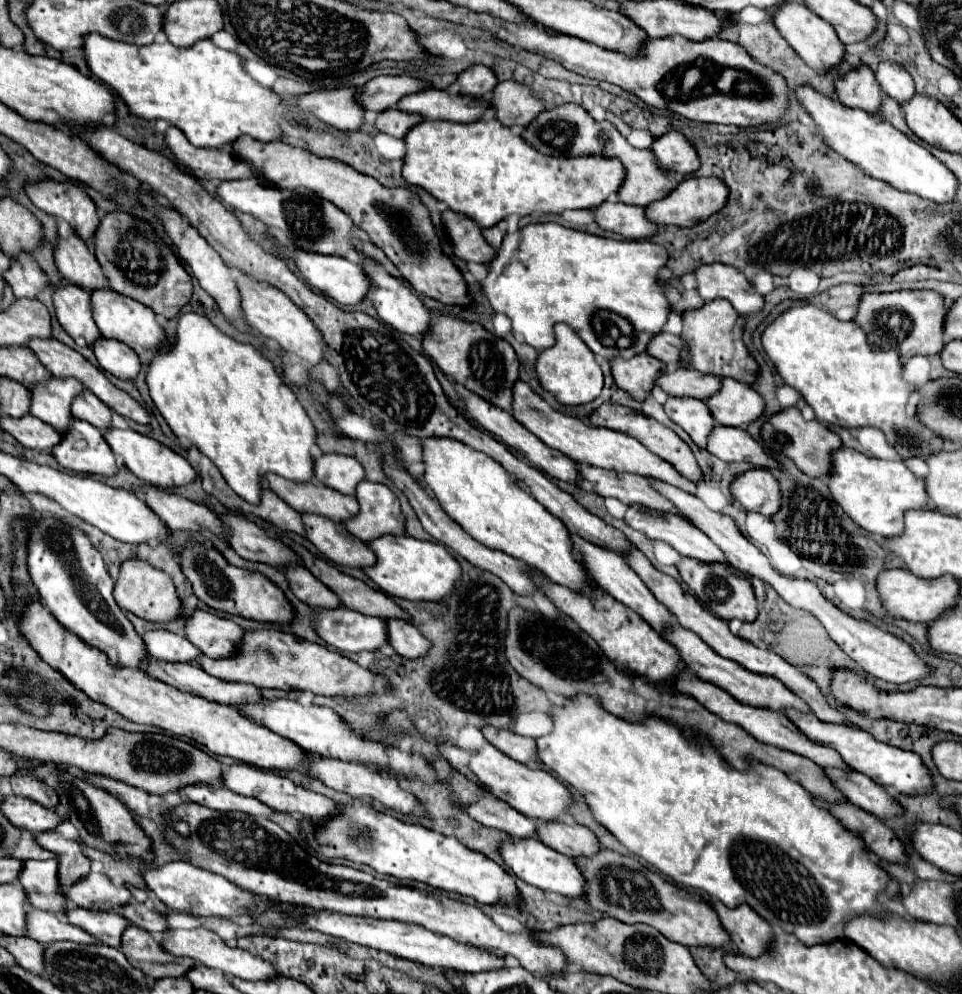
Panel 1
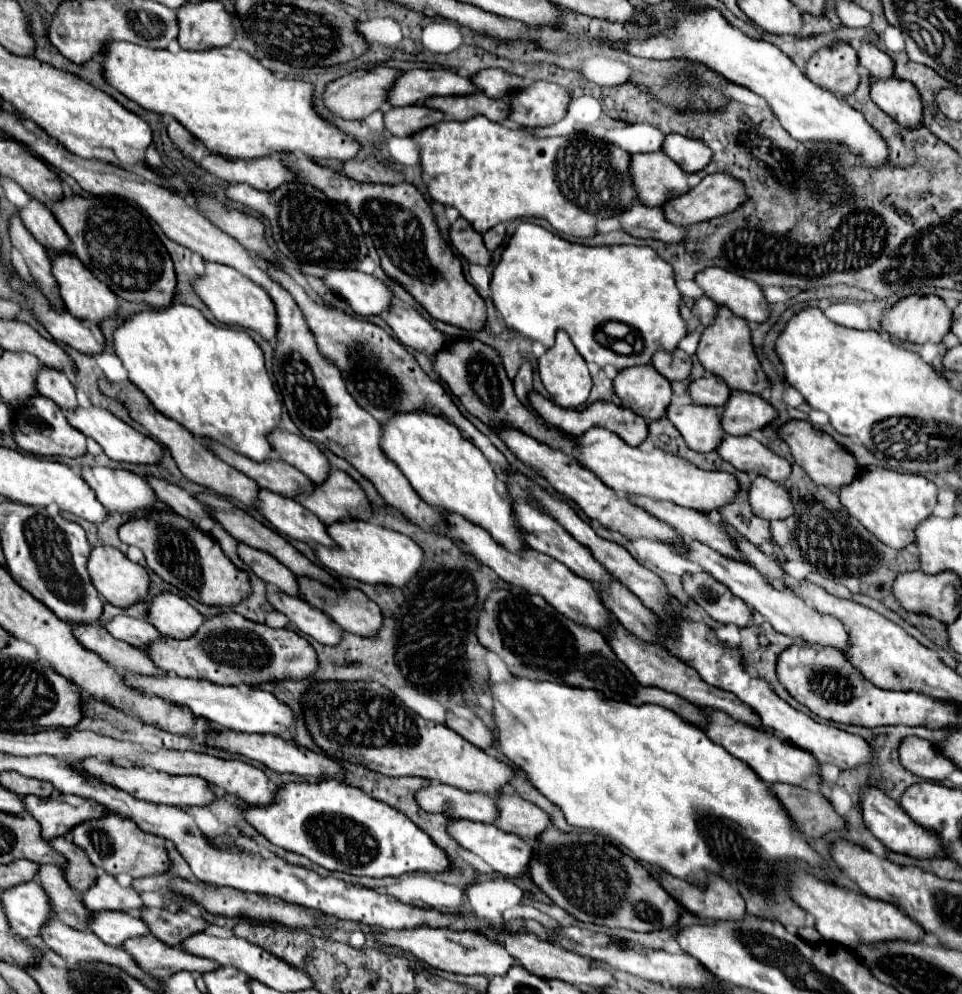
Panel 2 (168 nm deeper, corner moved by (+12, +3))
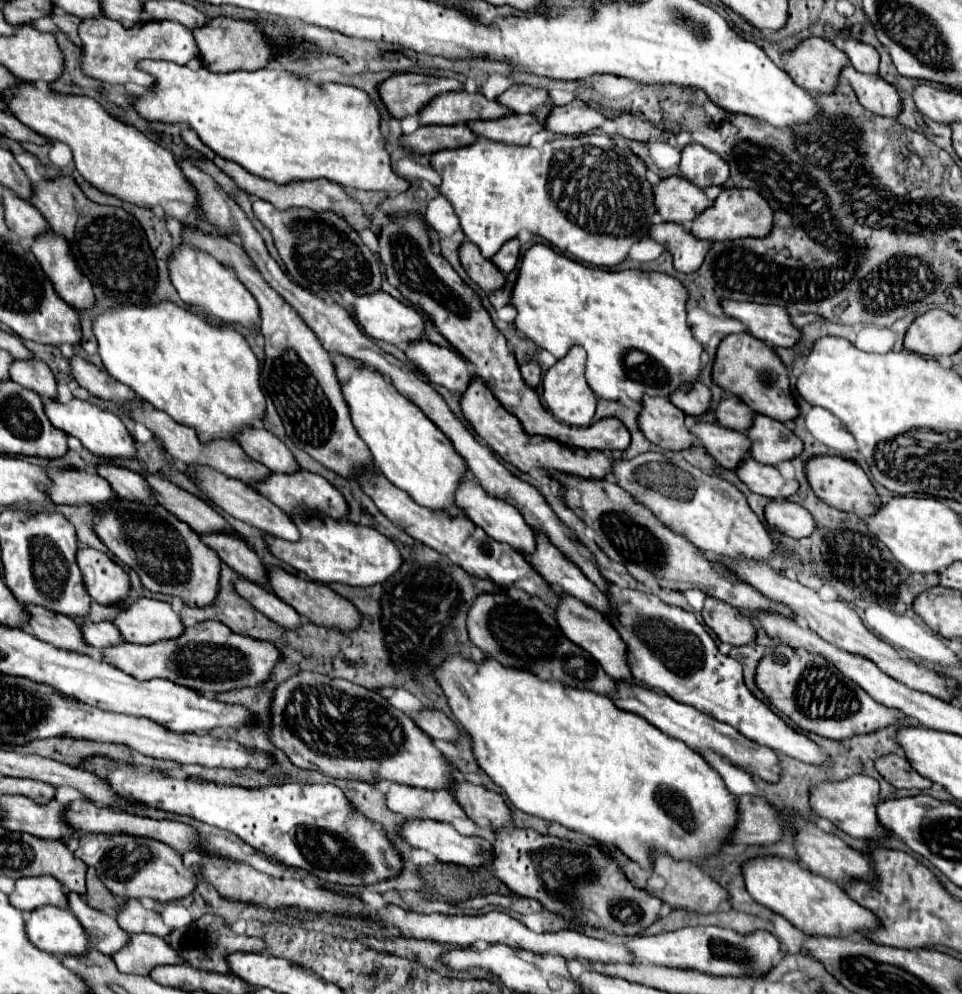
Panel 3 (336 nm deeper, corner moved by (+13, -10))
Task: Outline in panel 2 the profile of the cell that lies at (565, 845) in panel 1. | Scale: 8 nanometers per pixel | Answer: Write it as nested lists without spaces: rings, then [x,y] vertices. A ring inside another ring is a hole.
[[[511,790],[499,792],[497,808],[497,828],[501,828],[503,832],[513,832],[521,840],[527,840],[527,844],[533,844],[535,836],[539,836],[543,830],[551,826],[549,816],[543,810],[513,794]]]

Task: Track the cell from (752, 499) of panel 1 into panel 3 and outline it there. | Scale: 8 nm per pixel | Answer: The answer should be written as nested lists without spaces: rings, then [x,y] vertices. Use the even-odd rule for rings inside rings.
[[[770,501],[764,509],[764,517],[770,529],[776,529],[782,535],[802,539],[814,531],[812,515],[792,501]]]

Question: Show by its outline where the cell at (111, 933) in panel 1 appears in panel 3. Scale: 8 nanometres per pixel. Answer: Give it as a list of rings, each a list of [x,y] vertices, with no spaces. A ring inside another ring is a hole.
[[[130,933],[126,945],[118,951],[112,953],[112,959],[122,973],[134,973],[134,975],[148,975],[156,965],[174,965],[174,963],[184,963],[182,957],[166,943],[162,937],[150,937],[148,933]]]

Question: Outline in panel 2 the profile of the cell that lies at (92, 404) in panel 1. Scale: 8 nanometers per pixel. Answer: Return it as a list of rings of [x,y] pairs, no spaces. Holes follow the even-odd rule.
[[[41,366],[37,376],[35,376],[35,384],[39,388],[39,394],[43,394],[45,398],[51,398],[57,406],[71,410],[77,406],[75,400],[75,386],[69,382],[69,378],[49,366]]]

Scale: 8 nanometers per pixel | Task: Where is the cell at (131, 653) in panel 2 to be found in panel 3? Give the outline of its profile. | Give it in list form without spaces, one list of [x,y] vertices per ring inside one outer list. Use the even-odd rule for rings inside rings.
[[[28,605],[28,611],[32,615],[30,629],[34,635],[50,645],[56,645],[58,649],[70,649],[82,655],[92,653],[92,645],[86,645],[80,627],[74,623],[74,619],[66,615],[58,615],[54,611],[48,611],[46,607]]]

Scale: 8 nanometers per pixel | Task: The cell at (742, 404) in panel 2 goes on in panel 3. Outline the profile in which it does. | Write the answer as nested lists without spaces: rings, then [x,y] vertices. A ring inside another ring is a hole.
[[[756,413],[750,431],[744,433],[750,437],[748,455],[760,463],[776,465],[800,455],[802,451],[802,441],[790,431],[790,427],[766,415]]]

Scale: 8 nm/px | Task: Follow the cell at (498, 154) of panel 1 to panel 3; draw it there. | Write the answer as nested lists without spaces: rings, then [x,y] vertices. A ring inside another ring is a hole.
[[[608,135],[558,137],[540,149],[530,145],[520,147],[494,143],[480,137],[468,147],[432,153],[430,167],[442,177],[438,189],[452,203],[466,239],[476,243],[486,259],[490,259],[504,241],[516,237],[520,229],[528,229],[576,261],[612,267],[626,259],[630,245],[646,237],[656,219],[652,187],[646,179],[644,161],[634,153],[630,161],[630,157],[618,149]]]

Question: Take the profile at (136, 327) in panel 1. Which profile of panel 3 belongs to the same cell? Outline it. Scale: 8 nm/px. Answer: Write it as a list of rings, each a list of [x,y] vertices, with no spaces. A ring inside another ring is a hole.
[[[46,231],[42,237],[34,239],[32,253],[38,257],[38,263],[50,277],[54,291],[62,301],[66,301],[76,311],[86,311],[94,305],[94,289],[90,281],[78,271],[64,237]]]

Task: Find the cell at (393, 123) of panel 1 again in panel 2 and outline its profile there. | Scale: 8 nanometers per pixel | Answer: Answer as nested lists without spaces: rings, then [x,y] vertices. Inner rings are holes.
[[[405,106],[385,112],[385,130],[393,136],[413,136],[419,130],[439,124],[445,120],[445,114],[429,106]]]

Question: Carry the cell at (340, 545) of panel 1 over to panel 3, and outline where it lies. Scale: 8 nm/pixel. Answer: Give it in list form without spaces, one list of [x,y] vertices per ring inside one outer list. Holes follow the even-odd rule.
[[[192,467],[190,469],[194,473],[194,477],[198,477],[198,487],[218,505],[222,507],[224,511],[228,511],[232,517],[264,531],[264,533],[270,533],[274,537],[280,537],[280,539],[286,539],[286,541],[296,541],[300,537],[298,533],[298,527],[296,523],[290,519],[290,515],[282,513],[282,509],[278,509],[272,501],[266,501],[266,497],[262,497],[258,491],[254,491],[252,487],[248,485],[242,485],[242,481],[234,481],[214,469],[206,469],[206,467]]]

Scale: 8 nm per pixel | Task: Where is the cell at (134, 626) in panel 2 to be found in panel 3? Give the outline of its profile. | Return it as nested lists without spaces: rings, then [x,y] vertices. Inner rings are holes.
[[[88,623],[80,629],[86,643],[94,645],[96,649],[106,649],[118,643],[126,643],[122,641],[122,633],[118,633],[118,627],[114,623]]]

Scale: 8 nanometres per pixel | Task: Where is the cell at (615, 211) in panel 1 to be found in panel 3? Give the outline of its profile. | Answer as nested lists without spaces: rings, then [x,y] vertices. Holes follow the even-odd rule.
[[[660,223],[650,227],[650,239],[664,245],[672,257],[674,265],[682,273],[692,273],[704,261],[704,255],[710,247],[708,241],[696,239],[684,225],[678,223]]]

